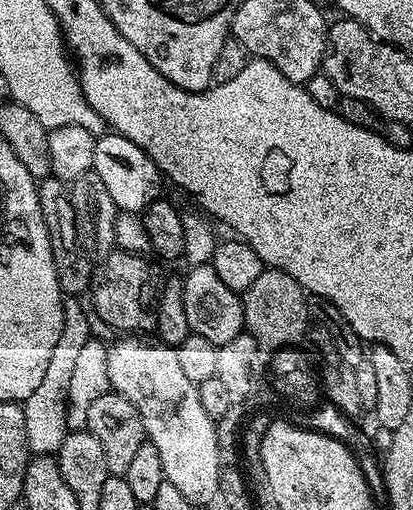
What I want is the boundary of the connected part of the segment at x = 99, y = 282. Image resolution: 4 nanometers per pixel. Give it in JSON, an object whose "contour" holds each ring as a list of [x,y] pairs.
{"contour":[[[115,249],[93,268],[88,298],[94,302],[96,319],[98,314],[100,322],[115,327],[118,333],[150,333],[155,330],[160,287],[157,282],[154,284],[150,261],[141,255]]]}

